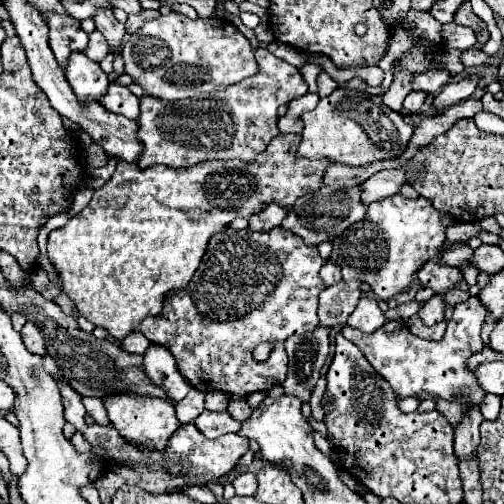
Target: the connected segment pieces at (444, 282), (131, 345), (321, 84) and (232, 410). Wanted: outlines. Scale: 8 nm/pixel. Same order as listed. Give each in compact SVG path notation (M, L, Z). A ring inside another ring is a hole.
M434 258L428 264L424 264L424 268L420 268L418 280L420 284L430 286L434 292L444 294L448 288L454 288L456 282L462 280L462 274L458 268L446 266L442 258Z
M132 332L132 334L128 334L124 340L122 340L122 348L126 350L126 352L130 352L130 354L140 354L140 356L144 356L144 352L148 350L148 346L150 346L150 342L144 338L144 334L140 334L140 332Z
M322 72L322 74L318 76L318 96L320 96L320 98L330 96L336 88L338 88L338 84L336 84L326 72Z
M240 398L240 400L230 400L228 414L232 414L238 422L244 422L244 420L250 416L250 406L248 406L246 398Z

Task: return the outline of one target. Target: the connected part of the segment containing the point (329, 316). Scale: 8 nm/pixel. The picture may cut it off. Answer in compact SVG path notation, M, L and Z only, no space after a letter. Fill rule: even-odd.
M340 280L334 286L328 286L320 294L318 318L322 326L344 326L350 312L356 308L358 300L362 298L362 282Z

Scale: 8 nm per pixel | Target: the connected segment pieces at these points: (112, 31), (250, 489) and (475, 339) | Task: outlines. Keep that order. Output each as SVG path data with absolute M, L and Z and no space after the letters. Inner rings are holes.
M98 10L98 14L94 16L96 22L96 30L104 34L106 42L108 42L108 52L110 54L120 54L120 46L122 46L122 38L124 38L124 24L120 24L112 10Z
M250 472L240 474L238 478L234 478L232 486L236 490L236 496L254 496L256 494L256 476Z
M470 296L466 302L454 306L454 314L448 322L448 330L440 342L430 342L414 336L404 322L386 322L372 334L364 334L352 326L344 326L340 334L350 342L358 344L368 362L378 370L378 374L392 386L398 398L414 396L418 400L432 398L436 410L440 410L452 426L460 422L460 416L470 406L480 406L484 390L476 382L476 376L466 370L466 360L482 350L480 330L486 320L486 310L480 306L476 296Z

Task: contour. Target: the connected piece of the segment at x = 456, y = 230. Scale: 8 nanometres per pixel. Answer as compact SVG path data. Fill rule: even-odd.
M450 224L446 228L446 241L449 243L465 243L477 236L482 230L480 224Z

